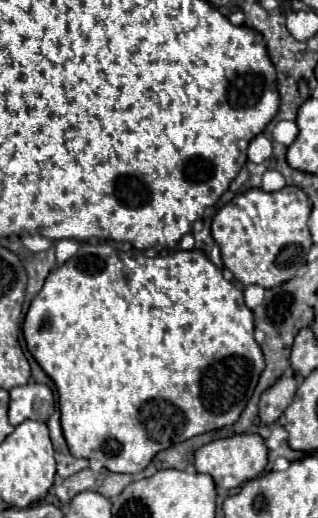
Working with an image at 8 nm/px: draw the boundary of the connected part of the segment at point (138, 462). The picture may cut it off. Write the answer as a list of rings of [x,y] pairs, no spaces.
[[[81,243],[77,255],[61,267],[53,269],[45,279],[45,285],[39,295],[31,301],[23,323],[23,335],[27,341],[27,349],[31,351],[35,361],[57,385],[61,427],[71,455],[97,459],[113,473],[139,473],[151,463],[157,451],[167,449],[173,443],[187,441],[195,435],[235,423],[241,417],[265,369],[261,347],[253,339],[253,311],[245,305],[243,291],[229,283],[223,277],[223,271],[217,269],[201,251],[175,251],[167,257],[145,257],[141,253],[135,253],[125,261],[111,245]]]

